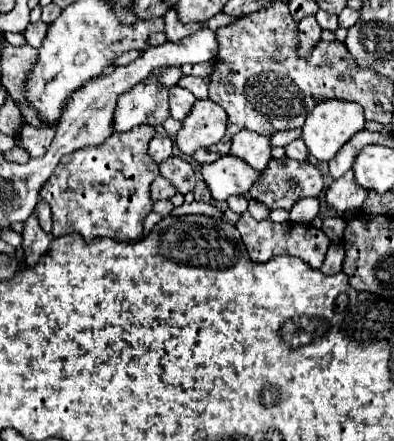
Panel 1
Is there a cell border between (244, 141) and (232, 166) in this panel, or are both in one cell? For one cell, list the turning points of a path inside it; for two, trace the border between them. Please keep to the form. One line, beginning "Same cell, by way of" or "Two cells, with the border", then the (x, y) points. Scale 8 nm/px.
Two cells, with the border (229, 154), (242, 159), (252, 169), (260, 172)

